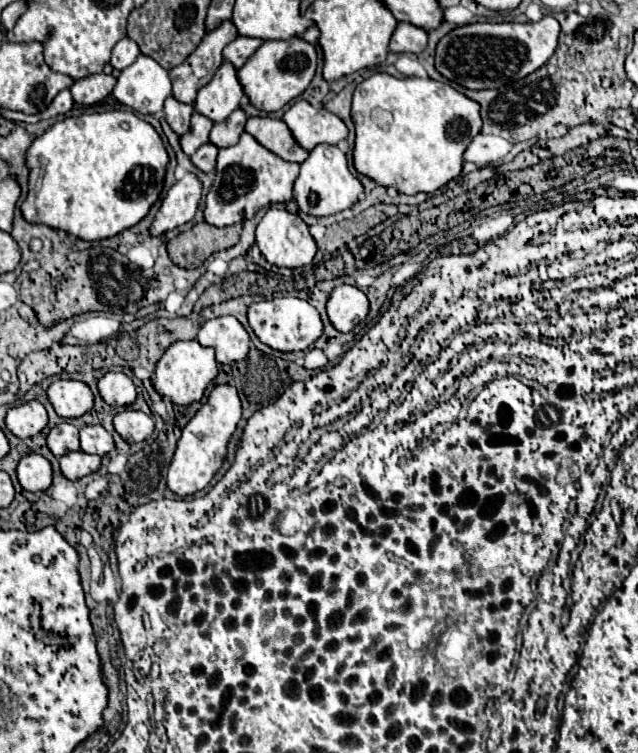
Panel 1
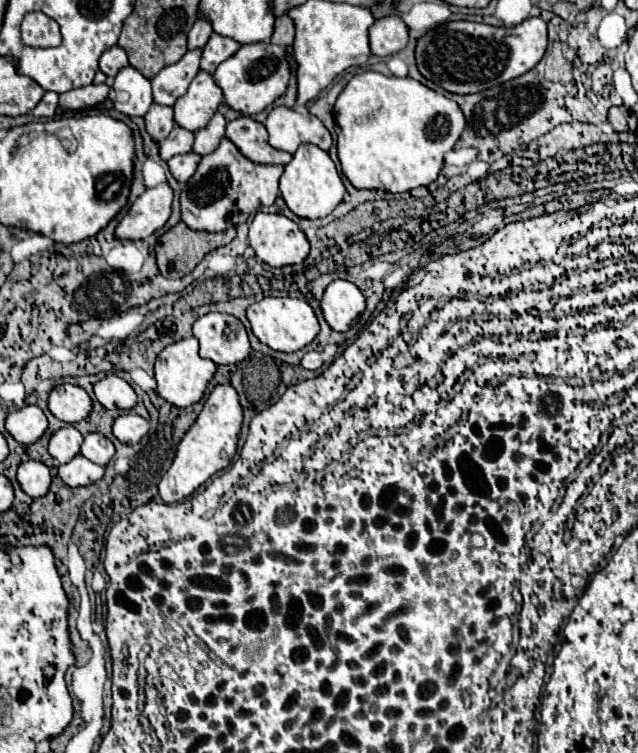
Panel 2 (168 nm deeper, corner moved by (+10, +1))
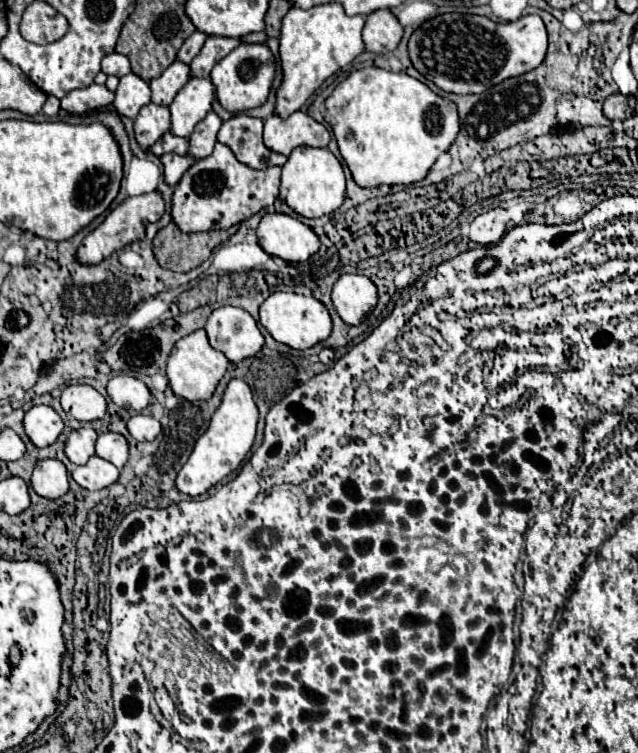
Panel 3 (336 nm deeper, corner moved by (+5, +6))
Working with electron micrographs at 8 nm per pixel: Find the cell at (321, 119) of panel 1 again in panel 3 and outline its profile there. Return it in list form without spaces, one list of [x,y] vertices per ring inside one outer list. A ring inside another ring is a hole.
[[[302,110],[290,114],[286,120],[268,116],[264,122],[264,144],[276,154],[288,156],[298,146],[326,148],[328,142],[328,130]]]

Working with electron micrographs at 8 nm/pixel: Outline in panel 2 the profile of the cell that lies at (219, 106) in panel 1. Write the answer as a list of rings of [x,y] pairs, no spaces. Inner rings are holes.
[[[199,71],[191,81],[187,93],[173,105],[175,123],[189,131],[199,131],[209,123],[221,103],[223,91],[215,83],[213,75],[207,71]]]

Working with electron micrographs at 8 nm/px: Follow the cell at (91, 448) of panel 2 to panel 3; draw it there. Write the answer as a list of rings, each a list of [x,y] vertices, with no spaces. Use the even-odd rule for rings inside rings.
[[[104,432],[98,436],[96,454],[114,464],[116,468],[122,468],[128,460],[128,440],[122,434]]]

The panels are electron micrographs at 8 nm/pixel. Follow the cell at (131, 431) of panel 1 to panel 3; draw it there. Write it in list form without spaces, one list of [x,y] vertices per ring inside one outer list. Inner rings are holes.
[[[144,414],[132,416],[128,420],[128,430],[136,440],[154,440],[162,432],[160,422],[154,416],[144,416]]]

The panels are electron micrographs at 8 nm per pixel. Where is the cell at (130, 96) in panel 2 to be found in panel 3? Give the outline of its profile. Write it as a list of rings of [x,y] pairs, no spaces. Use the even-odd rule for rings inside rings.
[[[130,72],[120,78],[120,84],[118,84],[114,96],[116,96],[112,102],[114,110],[120,116],[136,118],[140,108],[150,102],[150,88],[148,88],[148,82],[144,82],[142,78],[138,78]]]

